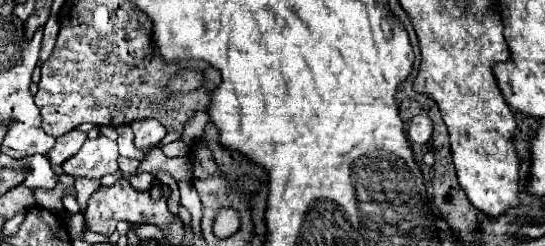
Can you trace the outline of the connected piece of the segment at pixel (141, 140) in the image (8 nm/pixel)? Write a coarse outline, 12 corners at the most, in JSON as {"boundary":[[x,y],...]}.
{"boundary":[[158,120],[132,122],[134,144],[148,150],[166,136]]}

